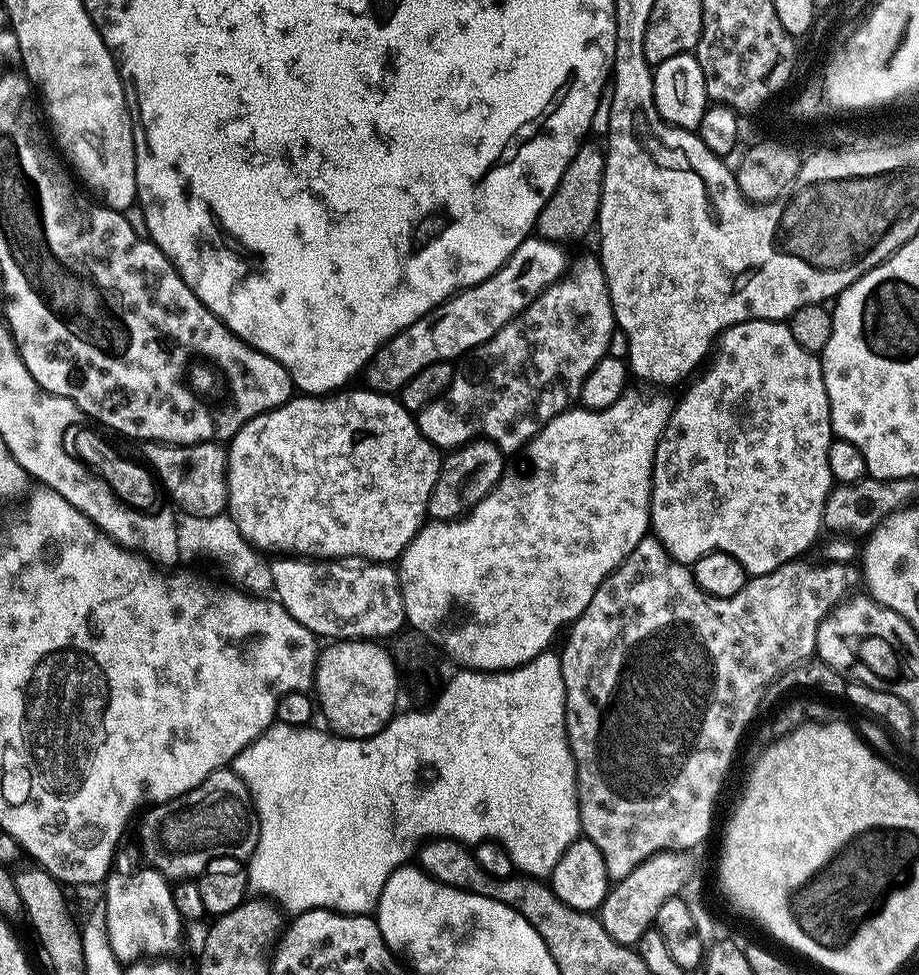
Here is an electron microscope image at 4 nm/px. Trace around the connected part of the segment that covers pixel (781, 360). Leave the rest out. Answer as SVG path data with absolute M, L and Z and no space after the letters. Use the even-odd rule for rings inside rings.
M778 320L738 322L720 333L706 367L688 386L684 397L677 402L676 409L674 407L671 409L668 425L658 442L658 450L654 454L652 501L650 502L651 535L656 537L656 541L679 564L691 566L698 558L706 554L725 552L738 558L738 562L749 577L770 574L778 570L778 566L791 564L797 558L803 557L800 555L812 543L815 545L821 539L820 532L822 533L824 528L824 507L834 487L830 474L830 446L834 439L830 398L826 394L826 382L817 353L802 350L802 346L798 346L798 341L794 339L794 334L788 328L787 323Z

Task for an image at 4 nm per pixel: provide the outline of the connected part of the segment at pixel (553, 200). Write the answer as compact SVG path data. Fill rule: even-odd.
M581 143L570 166L566 166L566 174L562 174L562 182L558 182L558 190L550 194L546 206L542 206L536 219L535 231L543 239L561 246L568 246L571 240L582 239L591 228L593 231L597 227L600 219L605 149L601 145L599 148L596 144L588 143Z

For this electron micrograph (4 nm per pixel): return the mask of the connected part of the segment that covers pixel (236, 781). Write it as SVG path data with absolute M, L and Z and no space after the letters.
M231 767L218 769L194 790L145 812L140 824L140 848L148 859L145 861L172 882L199 877L204 867L219 856L247 861L258 846L260 823L252 796Z

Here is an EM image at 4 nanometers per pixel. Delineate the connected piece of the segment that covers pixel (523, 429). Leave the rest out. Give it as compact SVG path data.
M595 255L575 261L569 278L558 280L547 288L521 316L515 316L494 338L473 348L455 365L452 381L443 397L421 412L415 413L420 433L438 450L461 448L463 444L483 438L496 444L505 454L519 453L528 441L560 412L567 412L580 398L586 378L603 356L608 355L610 334L616 329L608 283Z

